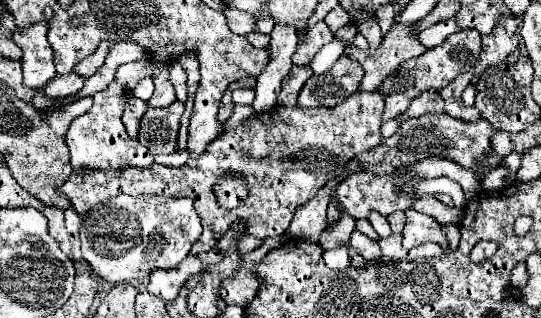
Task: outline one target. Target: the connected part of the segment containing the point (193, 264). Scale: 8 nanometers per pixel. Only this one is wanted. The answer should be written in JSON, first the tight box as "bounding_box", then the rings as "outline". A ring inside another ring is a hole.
{"bounding_box":[147,255,203,301],"outline":[[[189,255],[183,263],[179,263],[173,269],[167,269],[167,271],[155,269],[151,273],[151,277],[149,277],[147,291],[149,293],[155,293],[163,301],[175,301],[177,299],[177,293],[185,285],[185,281],[191,275],[199,275],[201,267],[203,267],[201,261],[197,257],[193,257],[193,255]]]}

